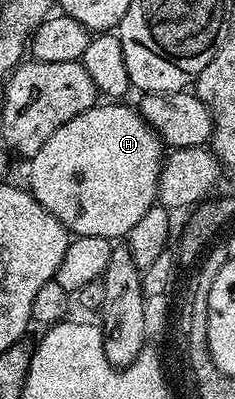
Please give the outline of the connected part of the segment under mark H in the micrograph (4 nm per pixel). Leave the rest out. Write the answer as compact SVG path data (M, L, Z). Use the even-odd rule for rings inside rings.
M102 101L93 107L89 107L84 113L72 117L72 121L60 125L60 129L56 129L56 133L52 133L52 137L48 137L48 141L44 141L44 145L40 145L37 153L29 156L30 183L28 182L28 190L30 194L34 196L34 200L40 206L48 209L48 213L52 213L52 217L56 217L63 223L71 236L87 235L88 237L104 237L111 241L121 240L118 238L121 235L122 238L129 236L130 230L136 225L136 221L140 221L140 217L144 217L144 213L148 213L148 209L155 206L158 197L158 178L164 162L164 144L141 114L135 108L133 111L132 108L125 107L124 104L125 102L122 101Z

